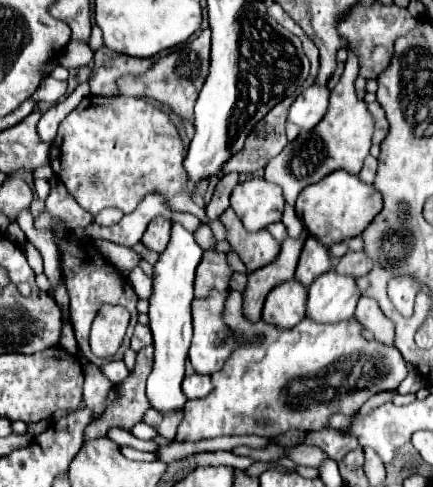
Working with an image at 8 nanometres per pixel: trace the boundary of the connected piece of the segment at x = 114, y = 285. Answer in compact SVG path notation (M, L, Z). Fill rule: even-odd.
M43 212L43 214L35 220L35 226L37 226L37 228L51 230L51 232L55 234L55 242L57 242L57 248L59 248L59 254L61 254L59 258L61 258L61 268L63 268L63 274L65 274L65 284L67 284L67 292L69 292L69 298L71 298L71 302L69 302L71 324L73 324L73 330L75 330L75 338L77 338L79 350L81 350L81 354L83 354L89 362L99 364L99 366L103 364L103 360L97 358L97 356L91 352L91 348L89 348L89 330L91 330L93 318L97 316L99 304L111 304L111 302L115 302L115 304L125 306L125 308L131 312L131 322L129 322L125 340L123 340L121 348L117 350L117 354L109 358L109 360L121 360L121 358L123 358L123 352L129 348L129 338L131 338L133 328L135 328L135 324L137 324L137 308L135 308L135 304L137 304L137 294L135 294L135 290L131 288L131 284L129 284L127 280L123 280L123 278L117 276L117 270L115 270L113 266L93 266L93 264L87 264L87 260L77 262L77 258L75 258L75 244L79 244L79 240L73 240L73 242L67 240L67 236L69 236L67 230L65 230L63 226L57 226L57 228L55 228L55 222L53 222L53 218L51 218L47 212Z

